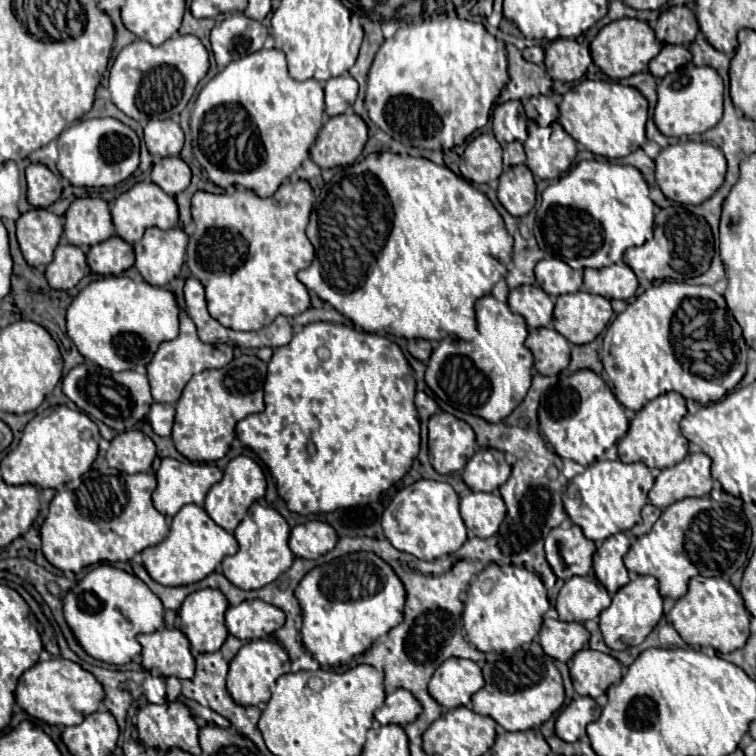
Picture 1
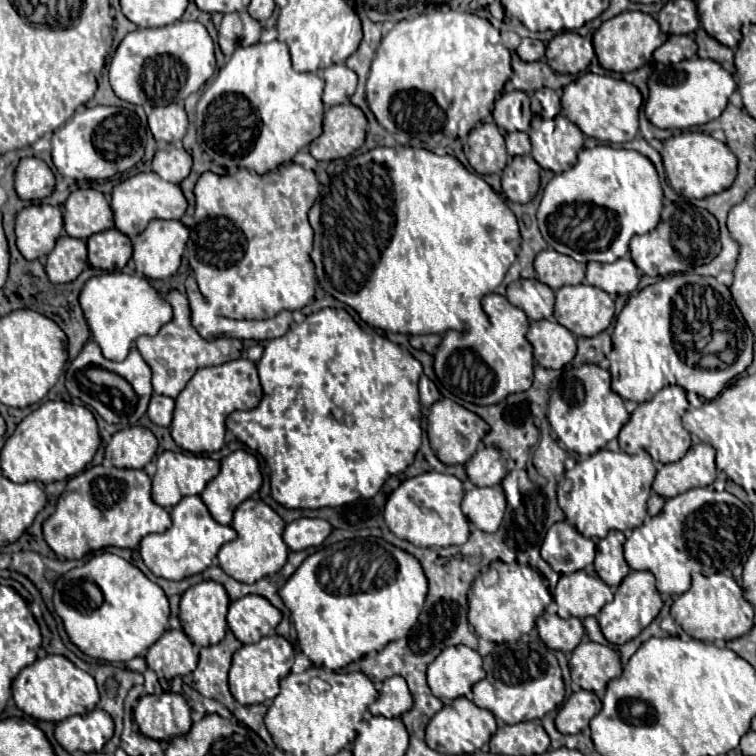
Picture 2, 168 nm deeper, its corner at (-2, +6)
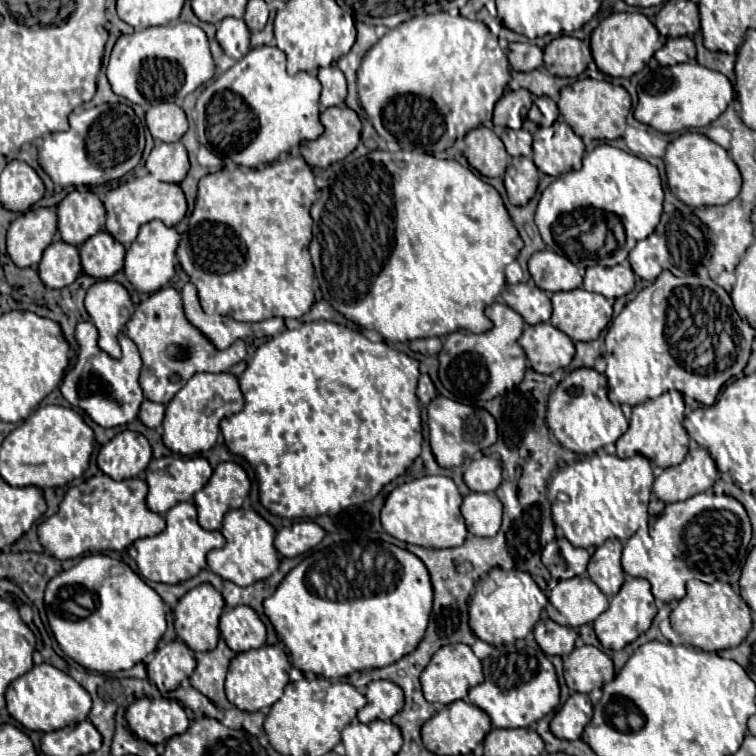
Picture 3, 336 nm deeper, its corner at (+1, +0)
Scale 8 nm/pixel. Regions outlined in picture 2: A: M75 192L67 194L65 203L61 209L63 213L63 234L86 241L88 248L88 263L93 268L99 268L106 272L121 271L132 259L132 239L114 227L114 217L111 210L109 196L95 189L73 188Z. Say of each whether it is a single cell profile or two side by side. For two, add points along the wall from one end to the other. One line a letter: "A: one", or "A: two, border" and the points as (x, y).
A: two, border (113, 227), (111, 226), (108, 229), (99, 231), (85, 240)

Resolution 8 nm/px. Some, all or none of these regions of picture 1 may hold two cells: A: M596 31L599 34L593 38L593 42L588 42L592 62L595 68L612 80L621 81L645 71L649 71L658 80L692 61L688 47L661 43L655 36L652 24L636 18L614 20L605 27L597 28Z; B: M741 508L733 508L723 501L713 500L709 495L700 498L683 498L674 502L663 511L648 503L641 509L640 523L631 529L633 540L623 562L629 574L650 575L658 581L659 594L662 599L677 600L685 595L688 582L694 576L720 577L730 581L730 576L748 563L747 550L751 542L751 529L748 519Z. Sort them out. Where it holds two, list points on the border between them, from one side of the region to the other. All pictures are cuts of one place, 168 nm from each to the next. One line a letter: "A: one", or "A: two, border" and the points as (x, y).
A: two, border (664, 44), (648, 62), (648, 70)
B: two, border (662, 511), (645, 533), (633, 538)

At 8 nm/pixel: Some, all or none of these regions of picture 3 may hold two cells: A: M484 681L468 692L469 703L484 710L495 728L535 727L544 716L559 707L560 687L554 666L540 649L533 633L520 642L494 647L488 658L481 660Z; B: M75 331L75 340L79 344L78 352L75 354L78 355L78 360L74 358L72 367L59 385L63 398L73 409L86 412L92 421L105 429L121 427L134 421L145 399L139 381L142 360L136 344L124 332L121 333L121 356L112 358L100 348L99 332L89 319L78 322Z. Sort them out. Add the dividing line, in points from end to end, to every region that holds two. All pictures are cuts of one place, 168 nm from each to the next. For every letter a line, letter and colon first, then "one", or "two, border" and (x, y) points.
A: one
B: one

